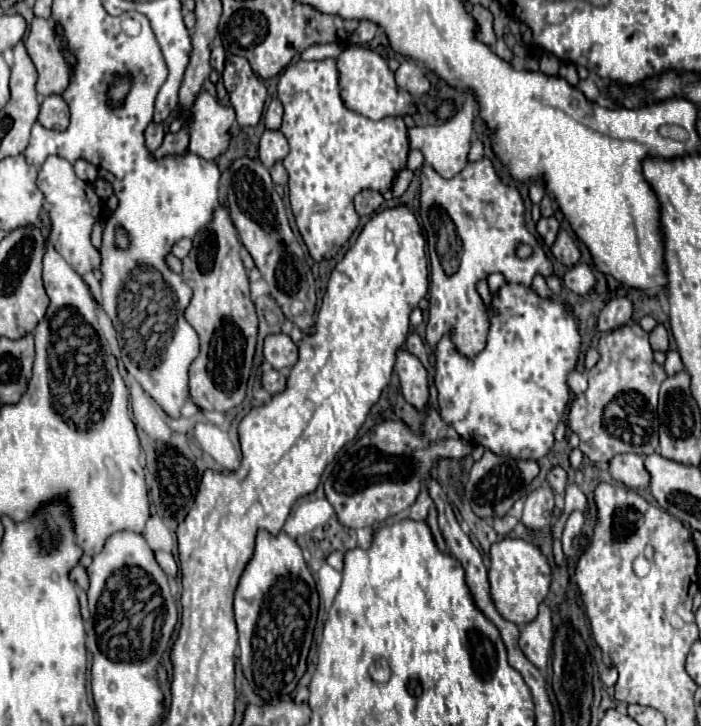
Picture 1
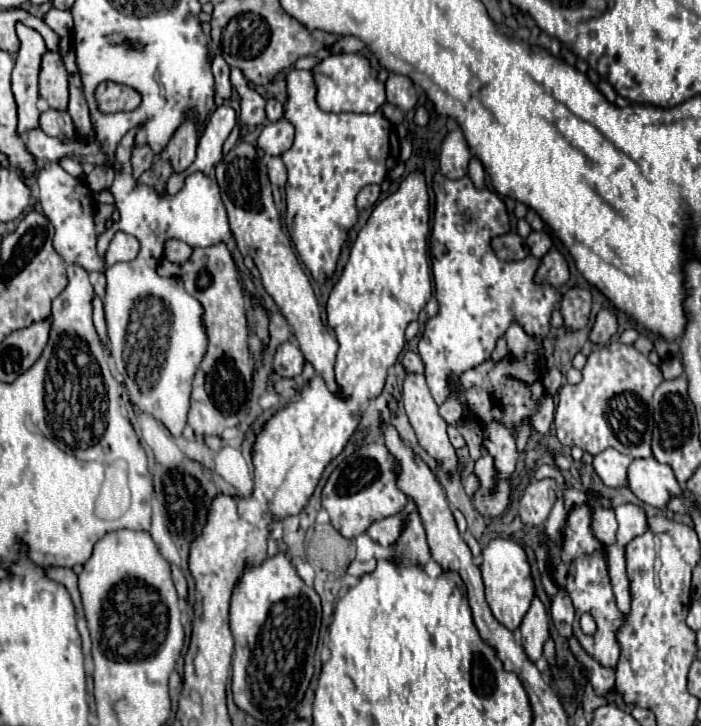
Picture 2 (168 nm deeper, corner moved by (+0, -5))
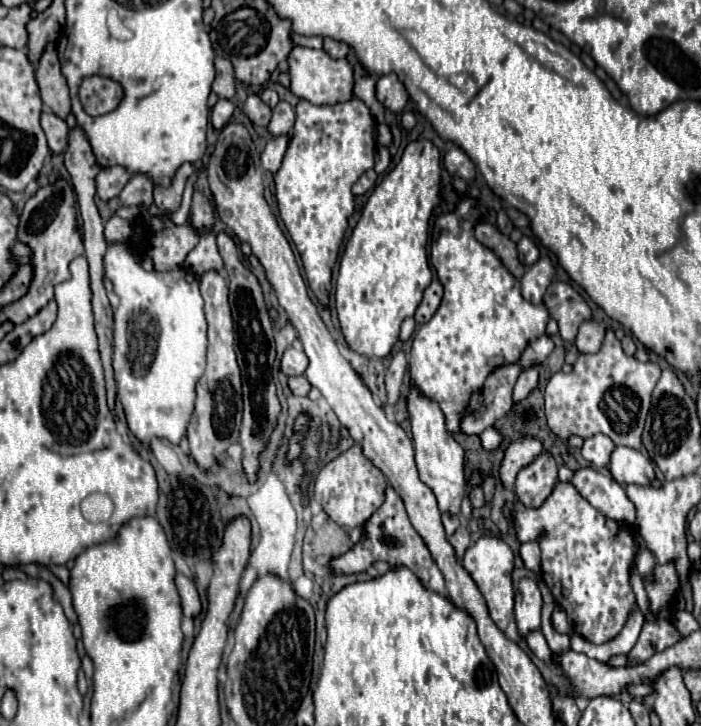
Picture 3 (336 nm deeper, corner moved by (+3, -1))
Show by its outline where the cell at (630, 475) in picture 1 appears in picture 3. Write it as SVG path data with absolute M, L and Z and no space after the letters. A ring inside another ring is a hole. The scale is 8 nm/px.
M595 435L585 439L583 447L581 447L581 455L597 469L605 469L609 467L611 461L611 453L613 453L615 445L607 435Z

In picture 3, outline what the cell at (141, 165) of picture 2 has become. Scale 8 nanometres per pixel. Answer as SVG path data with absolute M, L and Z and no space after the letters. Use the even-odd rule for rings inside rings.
M115 165L115 167L105 167L101 169L101 173L97 175L97 193L101 199L111 199L117 197L125 183L131 179L131 173L127 173L125 167Z

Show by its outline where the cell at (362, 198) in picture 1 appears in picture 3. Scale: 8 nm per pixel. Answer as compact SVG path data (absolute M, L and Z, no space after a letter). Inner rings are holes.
M369 169L367 173L363 173L361 179L353 185L353 195L363 195L369 189L373 189L375 187L375 179L377 179L377 173L373 169Z

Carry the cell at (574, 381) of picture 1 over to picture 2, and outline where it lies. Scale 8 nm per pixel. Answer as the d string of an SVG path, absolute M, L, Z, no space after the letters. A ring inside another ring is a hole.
M550 368L546 370L543 375L543 385L545 392L554 396L562 385L562 374L557 368Z

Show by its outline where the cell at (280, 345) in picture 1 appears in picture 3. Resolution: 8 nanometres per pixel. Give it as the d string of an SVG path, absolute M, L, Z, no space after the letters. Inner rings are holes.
M287 347L285 353L283 353L283 359L281 359L281 371L289 377L303 375L305 369L307 369L307 363L309 363L309 359L301 349Z

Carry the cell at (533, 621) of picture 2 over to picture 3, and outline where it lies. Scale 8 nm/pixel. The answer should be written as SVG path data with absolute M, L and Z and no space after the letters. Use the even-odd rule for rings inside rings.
M521 579L517 585L517 599L515 599L515 623L519 637L525 639L527 633L537 631L541 627L541 591L535 581Z

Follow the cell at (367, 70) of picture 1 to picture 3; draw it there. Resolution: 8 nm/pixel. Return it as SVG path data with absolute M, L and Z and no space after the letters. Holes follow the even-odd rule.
M295 47L289 55L289 73L291 73L291 91L307 99L313 105L335 105L353 99L353 65L347 59L333 59L323 49Z

